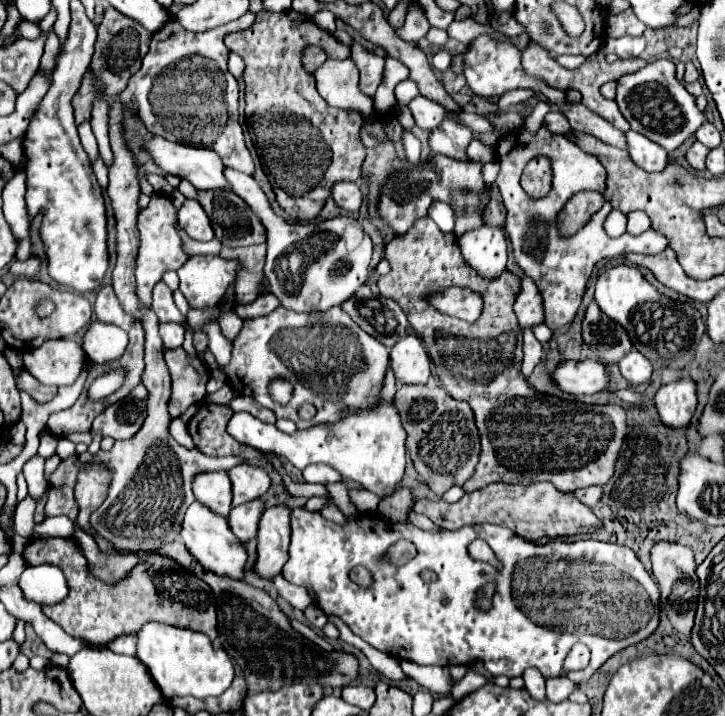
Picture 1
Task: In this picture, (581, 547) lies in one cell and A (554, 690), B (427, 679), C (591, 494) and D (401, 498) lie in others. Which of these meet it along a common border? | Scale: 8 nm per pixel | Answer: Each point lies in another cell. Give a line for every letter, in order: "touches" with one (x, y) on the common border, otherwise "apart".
A: touches (563, 676)
B: touches (424, 664)
C: apart
D: touches (389, 519)

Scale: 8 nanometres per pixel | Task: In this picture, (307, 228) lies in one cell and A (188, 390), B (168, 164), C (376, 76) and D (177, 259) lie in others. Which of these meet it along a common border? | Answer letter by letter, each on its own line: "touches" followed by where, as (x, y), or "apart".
A: apart
B: touches (227, 179)
C: apart
D: apart

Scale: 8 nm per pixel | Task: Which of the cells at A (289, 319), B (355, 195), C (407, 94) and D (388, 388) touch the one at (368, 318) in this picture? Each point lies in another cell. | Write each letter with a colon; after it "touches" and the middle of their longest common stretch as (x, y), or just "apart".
A: touches (363, 329)
B: apart
C: apart
D: apart

